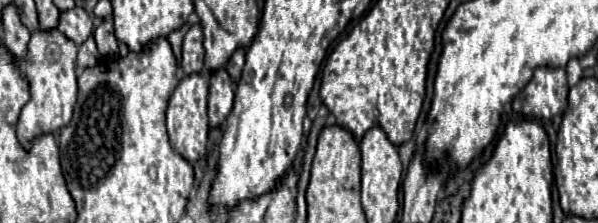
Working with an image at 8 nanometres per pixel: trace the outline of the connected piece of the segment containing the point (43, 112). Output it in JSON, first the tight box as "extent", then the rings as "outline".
{"extent":[17,29,77,149],"outline":[[[37,29],[31,33],[31,41],[27,45],[27,57],[25,57],[25,65],[21,65],[21,69],[25,71],[25,77],[29,81],[31,87],[31,99],[29,103],[21,109],[19,121],[17,121],[17,137],[21,141],[21,145],[25,149],[31,147],[31,141],[39,135],[45,133],[57,133],[61,127],[65,127],[71,121],[71,113],[77,101],[77,77],[75,77],[75,61],[77,61],[77,45],[67,39],[63,33],[59,33],[59,29]]]}

